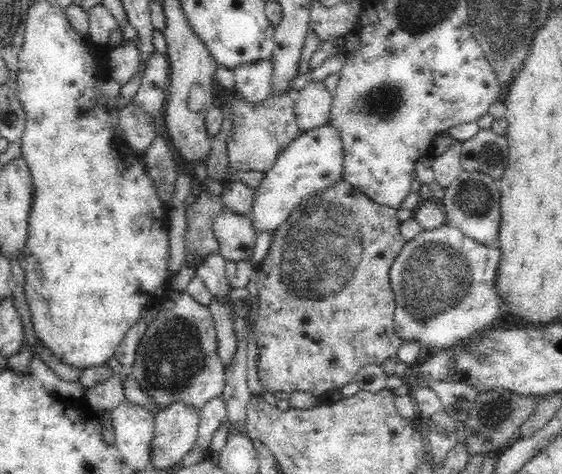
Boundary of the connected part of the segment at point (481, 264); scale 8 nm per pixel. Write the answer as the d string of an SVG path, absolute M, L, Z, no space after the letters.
M448 223L433 230L424 230L408 240L399 252L389 271L390 288L394 296L394 331L405 343L418 341L423 357L438 351L464 345L480 332L492 327L498 318L506 314L506 299L498 295L498 266L502 264L499 248L479 244Z

